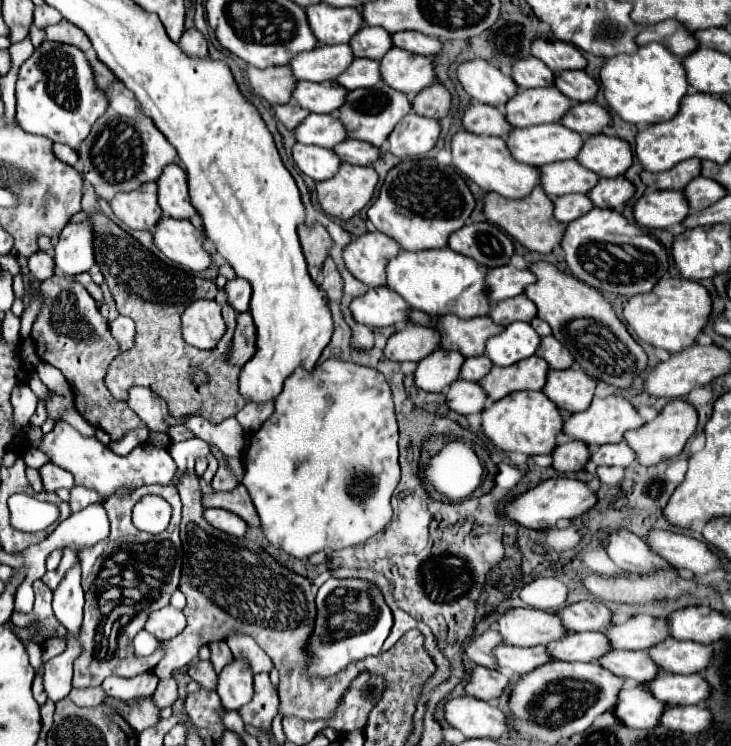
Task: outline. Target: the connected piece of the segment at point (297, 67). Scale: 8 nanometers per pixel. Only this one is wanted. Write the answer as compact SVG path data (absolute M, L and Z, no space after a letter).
M348 44L316 46L314 50L296 54L290 60L290 68L296 80L324 82L336 80L338 74L342 74L342 70L346 70L352 60L354 56Z

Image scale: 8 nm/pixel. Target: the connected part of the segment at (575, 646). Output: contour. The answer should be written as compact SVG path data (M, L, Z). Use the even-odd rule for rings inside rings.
M568 632L558 642L548 642L546 652L556 660L594 662L610 650L610 642L600 632Z

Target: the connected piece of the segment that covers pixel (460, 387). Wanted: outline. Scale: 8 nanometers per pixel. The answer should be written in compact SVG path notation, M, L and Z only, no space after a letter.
M456 380L450 384L446 392L446 402L448 408L458 412L458 414L472 414L472 412L482 412L486 404L486 394L476 382L466 382L466 380Z

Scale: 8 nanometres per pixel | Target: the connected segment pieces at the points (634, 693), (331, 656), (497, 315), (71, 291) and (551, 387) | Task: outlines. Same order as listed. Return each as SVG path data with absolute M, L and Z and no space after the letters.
M644 686L622 688L614 706L614 716L630 728L652 728L666 706L658 702Z
M330 578L326 580L318 594L316 594L316 622L314 622L314 630L310 634L308 646L306 646L306 656L308 656L308 664L304 668L304 676L306 678L328 678L334 676L338 672L342 672L348 664L364 660L368 656L376 656L382 650L382 644L392 628L392 612L386 606L380 590L364 580L338 580L338 578Z
M520 294L510 300L502 300L502 302L492 304L492 310L488 316L500 326L508 326L514 320L530 322L536 316L536 304L532 300L528 300L524 294Z
M54 274L40 284L44 306L32 326L32 338L40 360L60 368L66 376L72 392L76 410L94 428L102 428L112 440L122 438L128 430L142 428L144 422L128 408L126 402L118 402L104 384L104 372L108 364L120 354L118 340L110 334L108 320L96 308L96 302L86 288L68 276Z
M550 370L544 394L558 406L568 412L582 412L590 406L594 396L596 380L582 370Z

